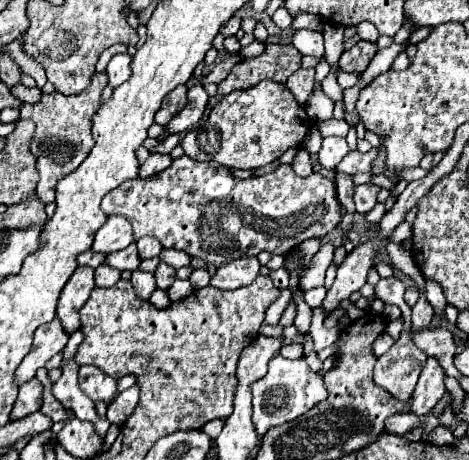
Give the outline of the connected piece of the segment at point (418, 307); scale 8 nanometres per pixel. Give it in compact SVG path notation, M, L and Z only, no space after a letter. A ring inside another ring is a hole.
M420 293L418 303L412 307L412 327L414 327L414 331L428 327L430 319L432 319L432 307L430 307L424 293Z

